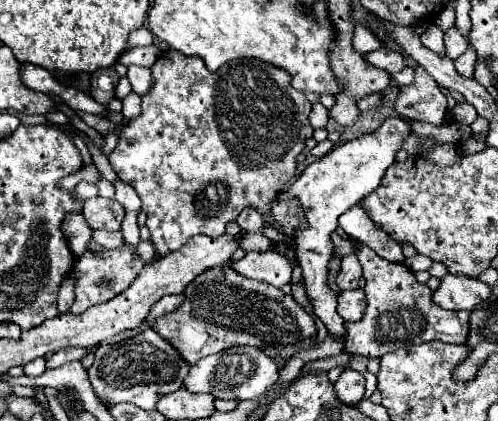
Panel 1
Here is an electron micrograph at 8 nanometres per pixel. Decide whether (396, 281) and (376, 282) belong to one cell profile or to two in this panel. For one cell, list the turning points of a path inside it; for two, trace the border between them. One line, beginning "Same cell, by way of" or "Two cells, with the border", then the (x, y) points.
Same cell, by way of (386, 284)

